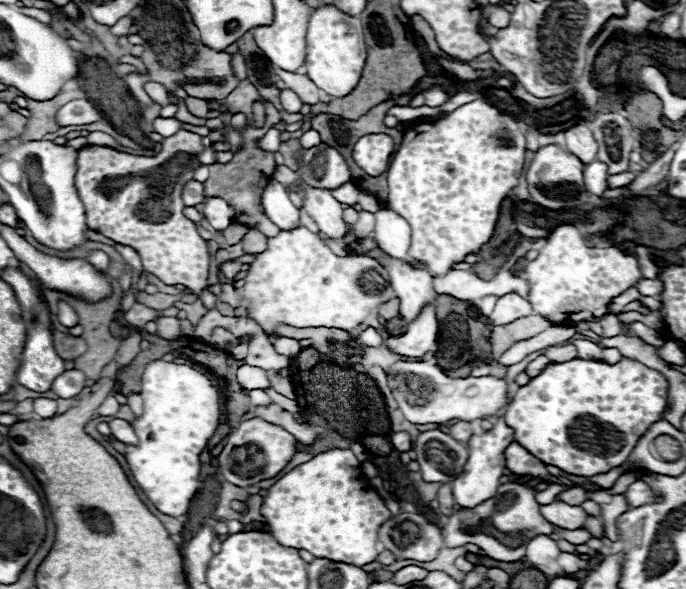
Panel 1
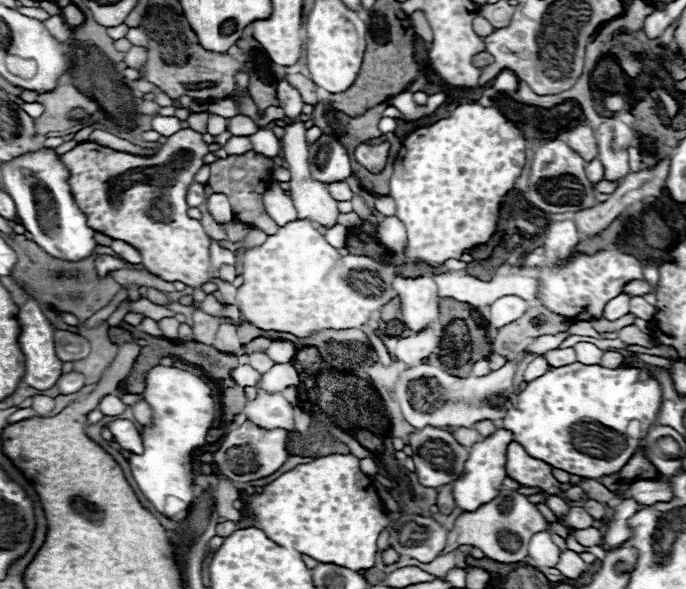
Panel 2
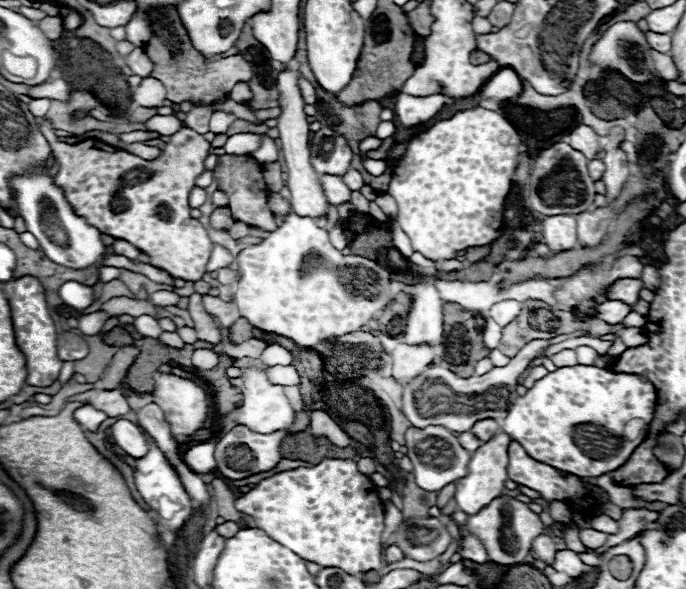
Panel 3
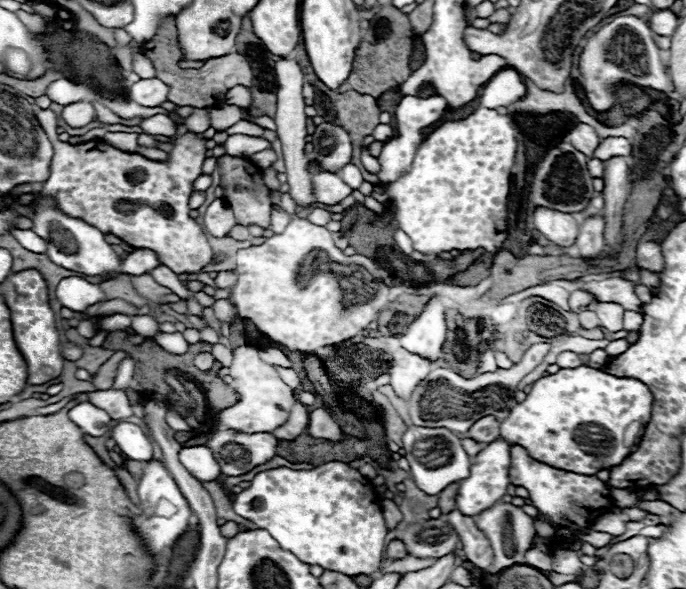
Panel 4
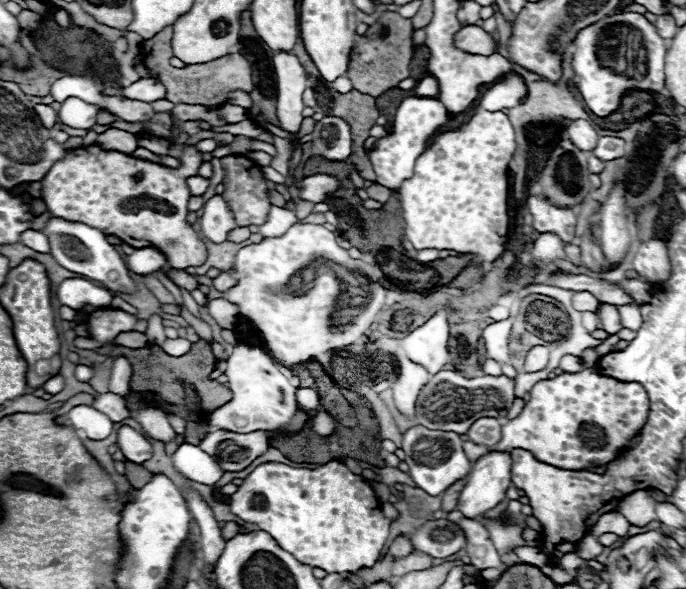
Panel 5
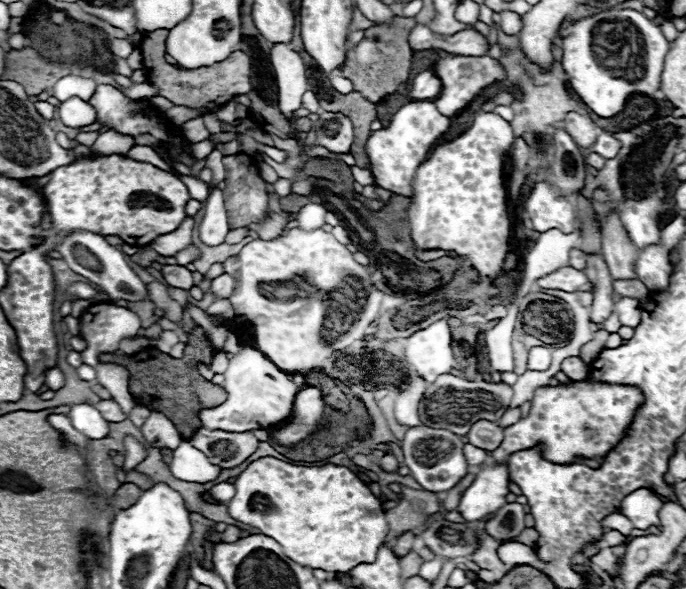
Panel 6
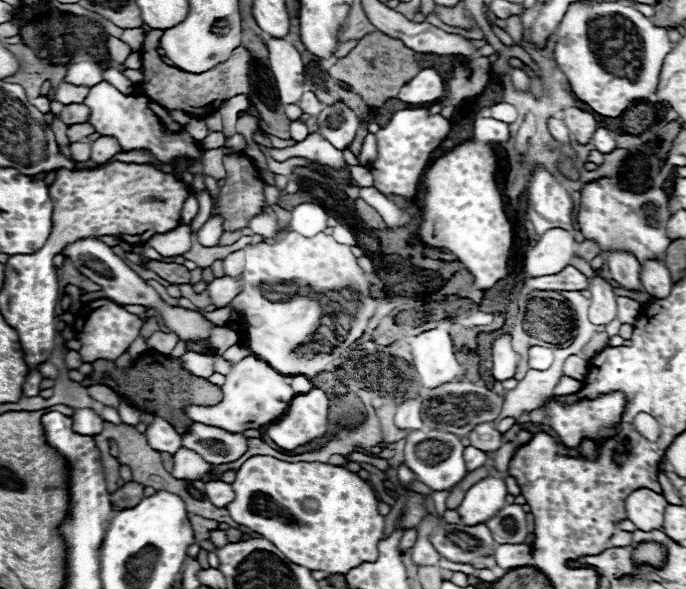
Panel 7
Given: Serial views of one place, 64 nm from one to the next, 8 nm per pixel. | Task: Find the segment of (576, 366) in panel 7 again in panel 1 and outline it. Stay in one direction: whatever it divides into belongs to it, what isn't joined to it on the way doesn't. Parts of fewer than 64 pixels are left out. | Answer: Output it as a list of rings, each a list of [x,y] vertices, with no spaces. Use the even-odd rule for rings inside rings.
[[[574,344],[552,346],[552,348],[548,348],[544,354],[546,354],[546,358],[548,358],[550,362],[568,362],[568,360],[572,360],[572,358],[576,358],[576,356],[578,356],[578,352],[576,352],[576,346],[574,346]]]

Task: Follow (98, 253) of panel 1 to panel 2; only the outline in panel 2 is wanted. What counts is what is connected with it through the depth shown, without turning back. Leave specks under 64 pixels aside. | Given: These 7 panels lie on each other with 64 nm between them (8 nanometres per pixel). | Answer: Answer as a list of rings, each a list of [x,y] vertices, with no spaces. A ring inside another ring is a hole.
[[[98,254],[98,256],[94,258],[94,266],[96,266],[98,274],[104,276],[104,274],[108,274],[110,270],[118,270],[118,268],[122,268],[124,262],[122,262],[120,258],[114,258],[114,256],[108,256],[108,254]]]

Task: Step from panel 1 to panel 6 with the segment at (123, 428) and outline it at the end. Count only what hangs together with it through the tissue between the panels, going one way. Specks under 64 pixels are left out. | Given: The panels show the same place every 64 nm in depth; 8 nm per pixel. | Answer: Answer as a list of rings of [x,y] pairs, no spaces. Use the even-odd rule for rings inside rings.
[[[132,436],[124,438],[124,448],[126,448],[126,462],[124,462],[124,470],[132,470],[136,464],[140,464],[140,460],[144,460],[144,456],[148,456],[148,450]]]

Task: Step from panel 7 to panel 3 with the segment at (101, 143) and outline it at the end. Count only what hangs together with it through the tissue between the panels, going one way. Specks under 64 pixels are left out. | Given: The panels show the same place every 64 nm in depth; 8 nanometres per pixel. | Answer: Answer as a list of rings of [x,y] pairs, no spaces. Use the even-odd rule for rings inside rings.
[[[138,130],[138,132],[130,132],[130,134],[120,134],[118,138],[122,142],[126,142],[126,144],[132,144],[132,142],[146,142],[152,140],[152,138],[158,138],[158,136],[160,136],[158,132],[142,132],[142,130]]]

